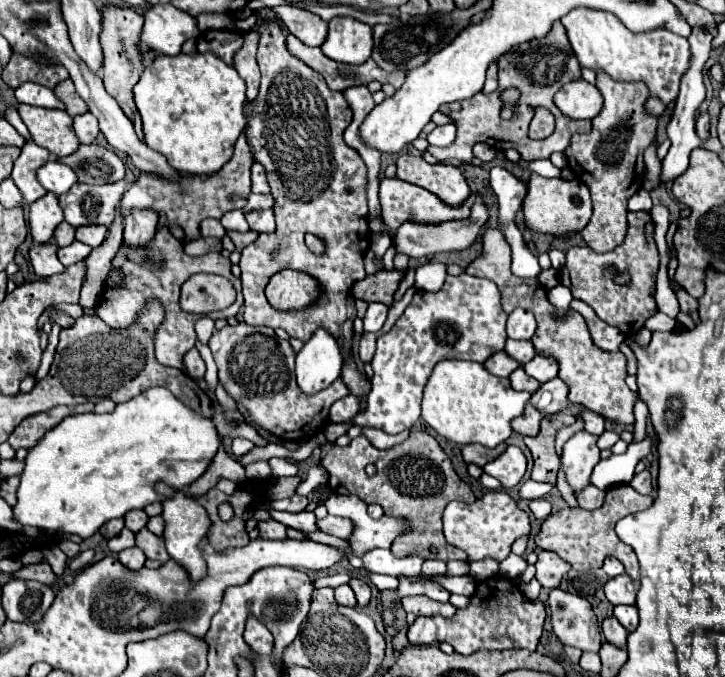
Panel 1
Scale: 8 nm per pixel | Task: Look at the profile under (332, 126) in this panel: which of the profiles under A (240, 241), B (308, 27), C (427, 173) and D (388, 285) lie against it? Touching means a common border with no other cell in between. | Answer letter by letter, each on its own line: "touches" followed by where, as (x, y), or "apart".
A: touches (250, 243)
B: touches (280, 23)
C: apart
D: touches (351, 286)

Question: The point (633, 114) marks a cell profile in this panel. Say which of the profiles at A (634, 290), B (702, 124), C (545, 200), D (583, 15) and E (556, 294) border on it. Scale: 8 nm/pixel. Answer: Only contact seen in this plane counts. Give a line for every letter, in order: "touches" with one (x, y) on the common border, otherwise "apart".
A: touches (617, 245)
B: apart
C: touches (590, 201)
D: touches (626, 81)
E: apart

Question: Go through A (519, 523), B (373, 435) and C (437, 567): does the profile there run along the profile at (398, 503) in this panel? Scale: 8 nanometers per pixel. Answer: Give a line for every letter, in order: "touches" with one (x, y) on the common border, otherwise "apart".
A: touches (443, 525)
B: touches (384, 448)
C: touches (436, 559)

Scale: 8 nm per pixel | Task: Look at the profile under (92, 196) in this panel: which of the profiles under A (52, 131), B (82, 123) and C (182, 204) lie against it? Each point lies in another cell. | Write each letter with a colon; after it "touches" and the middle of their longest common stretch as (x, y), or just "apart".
A: apart
B: apart
C: touches (126, 190)

